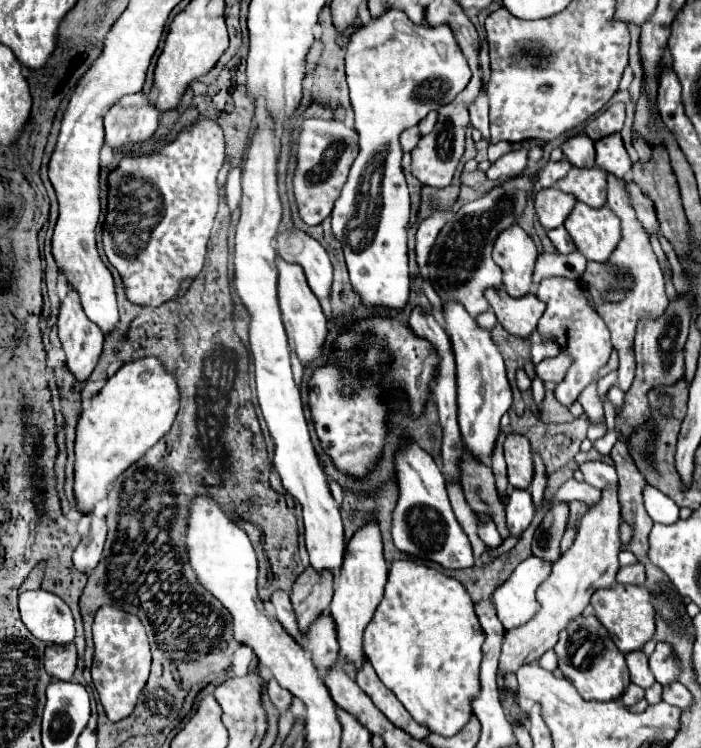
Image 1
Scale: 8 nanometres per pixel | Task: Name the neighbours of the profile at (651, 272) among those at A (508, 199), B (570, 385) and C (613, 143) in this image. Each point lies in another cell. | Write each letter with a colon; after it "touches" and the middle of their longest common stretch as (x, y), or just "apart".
A: apart
B: touches (607, 327)
C: touches (615, 176)

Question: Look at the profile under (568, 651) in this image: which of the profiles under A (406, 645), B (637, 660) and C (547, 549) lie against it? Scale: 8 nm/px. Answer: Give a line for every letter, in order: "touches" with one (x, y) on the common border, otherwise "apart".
A: apart
B: touches (627, 668)
C: apart

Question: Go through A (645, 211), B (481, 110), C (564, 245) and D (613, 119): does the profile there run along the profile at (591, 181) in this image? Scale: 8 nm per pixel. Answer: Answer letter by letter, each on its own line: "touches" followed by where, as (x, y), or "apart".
A: apart
B: apart
C: apart
D: apart

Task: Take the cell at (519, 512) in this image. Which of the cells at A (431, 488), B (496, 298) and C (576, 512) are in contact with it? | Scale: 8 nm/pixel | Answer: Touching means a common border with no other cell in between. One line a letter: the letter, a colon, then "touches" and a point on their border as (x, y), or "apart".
A: apart
B: apart
C: apart

